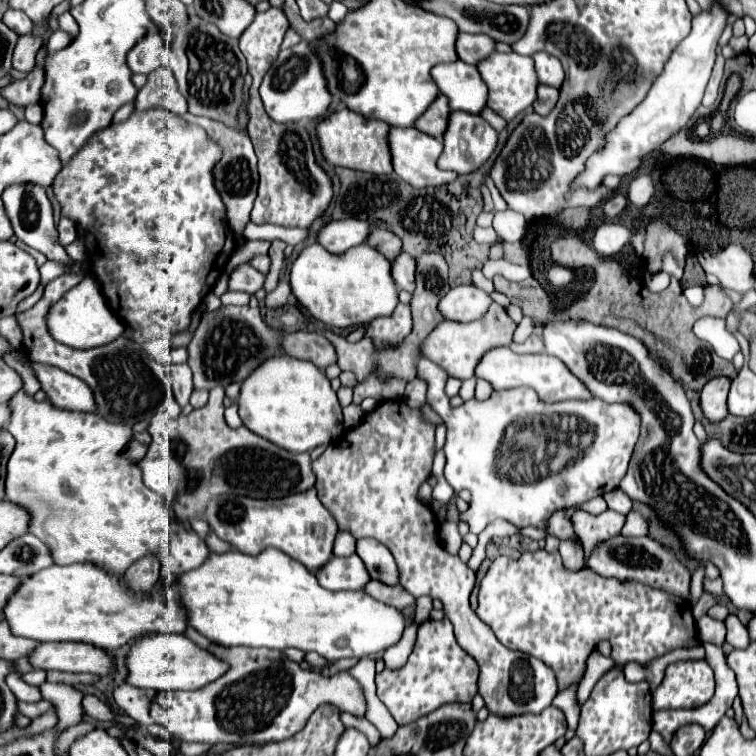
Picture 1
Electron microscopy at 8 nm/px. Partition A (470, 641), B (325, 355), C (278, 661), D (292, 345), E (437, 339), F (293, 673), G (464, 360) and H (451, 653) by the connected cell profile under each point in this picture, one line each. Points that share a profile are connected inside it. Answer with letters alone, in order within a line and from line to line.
A
B D
C F
E G
H

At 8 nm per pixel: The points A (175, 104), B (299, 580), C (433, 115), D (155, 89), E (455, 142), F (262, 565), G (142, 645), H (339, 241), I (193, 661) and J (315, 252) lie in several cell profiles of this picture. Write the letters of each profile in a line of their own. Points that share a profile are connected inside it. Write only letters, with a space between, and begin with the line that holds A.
A D
B F
C
E
G I
H
J

